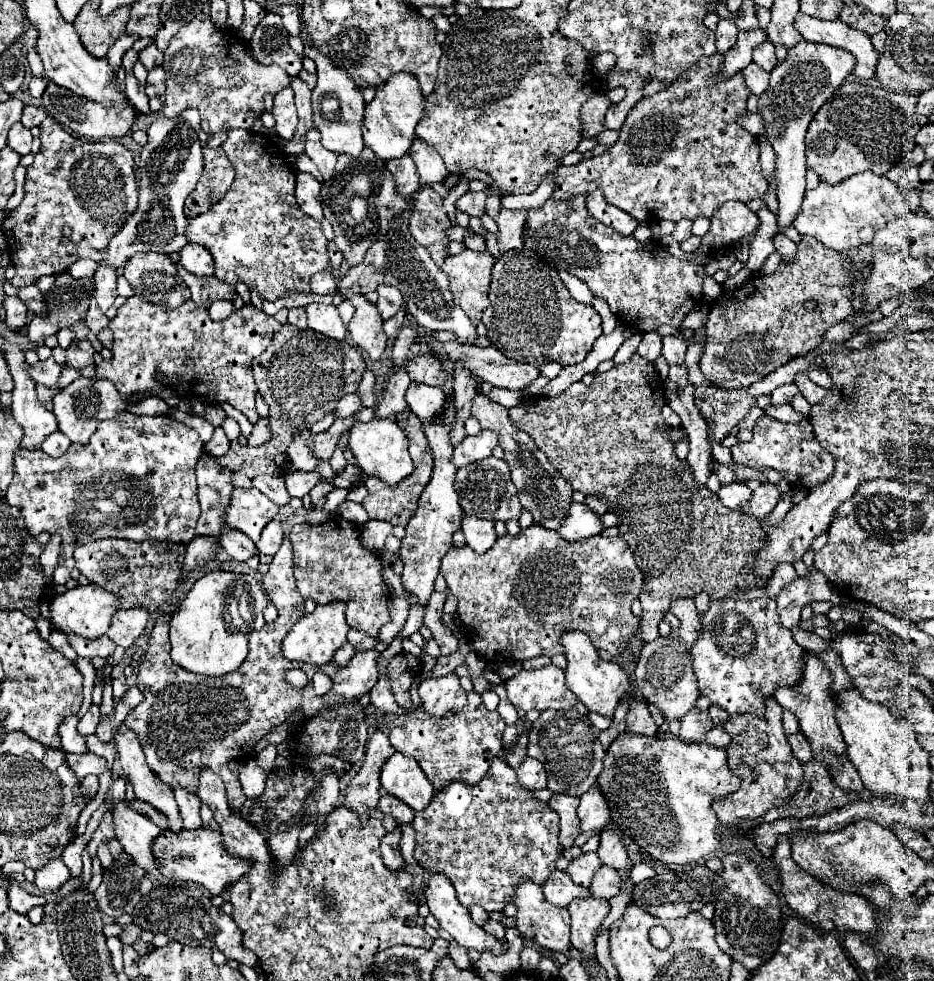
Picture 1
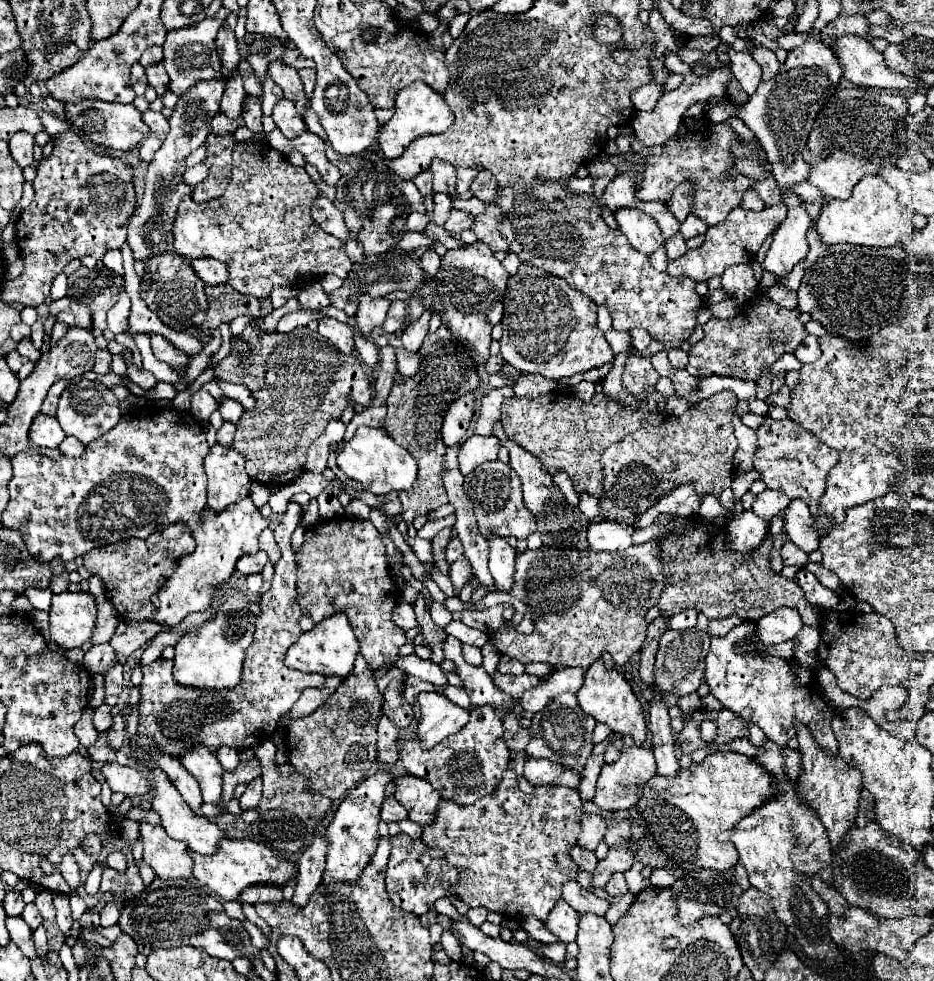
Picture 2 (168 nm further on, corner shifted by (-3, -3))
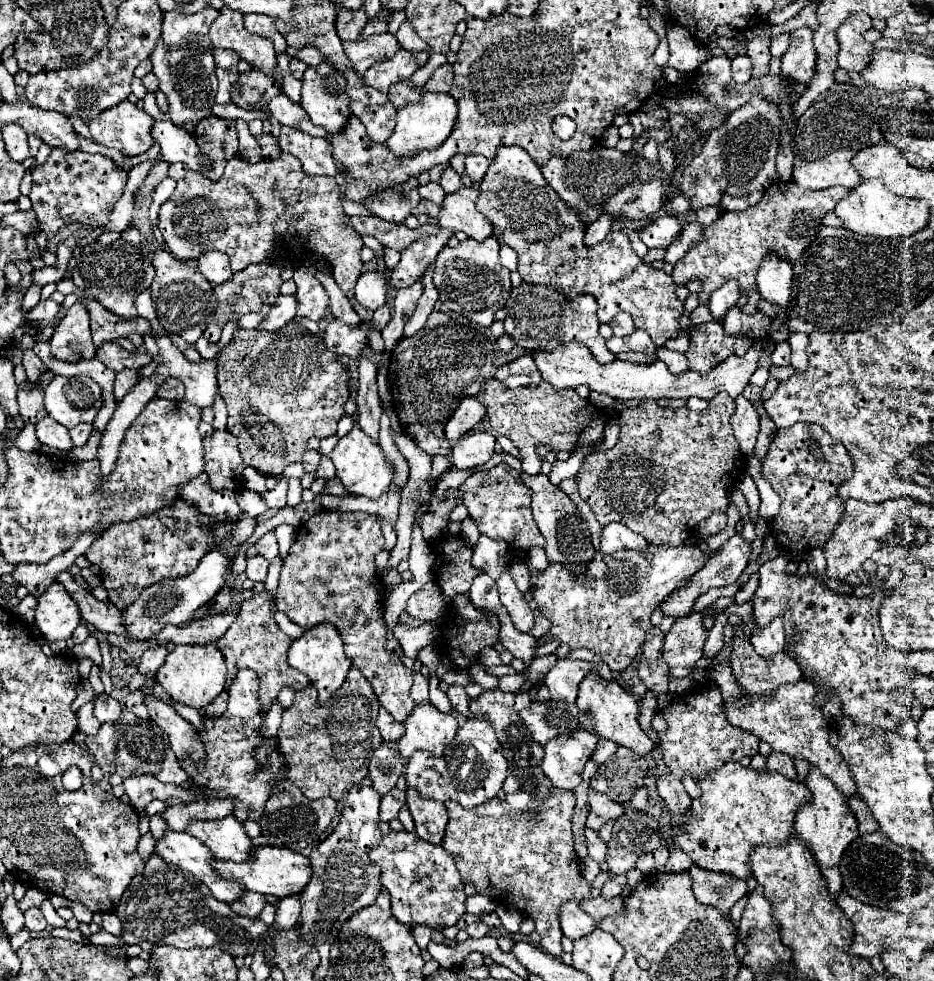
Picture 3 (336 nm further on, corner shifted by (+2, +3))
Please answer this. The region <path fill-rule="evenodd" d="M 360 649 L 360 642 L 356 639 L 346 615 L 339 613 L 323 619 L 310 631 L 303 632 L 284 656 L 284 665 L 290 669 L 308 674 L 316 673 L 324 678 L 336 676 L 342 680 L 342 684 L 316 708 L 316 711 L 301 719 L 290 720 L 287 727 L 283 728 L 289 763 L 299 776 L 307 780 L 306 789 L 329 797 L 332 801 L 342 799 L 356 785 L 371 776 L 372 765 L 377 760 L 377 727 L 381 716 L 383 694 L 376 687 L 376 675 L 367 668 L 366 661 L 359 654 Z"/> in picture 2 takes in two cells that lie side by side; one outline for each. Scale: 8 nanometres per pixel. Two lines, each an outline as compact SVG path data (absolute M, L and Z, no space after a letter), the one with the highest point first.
M339 613L323 619L320 623L306 633L302 633L293 645L288 648L284 656L284 665L302 673L316 673L319 676L336 676L339 680L346 680L354 670L356 656L361 649L360 642L356 639L354 630L346 615Z
M358 654L351 675L342 680L342 684L316 708L316 711L301 719L290 720L287 727L283 728L289 763L299 776L307 780L306 789L309 792L317 792L336 801L371 776L372 765L377 760L377 727L383 704L383 694L376 687L375 676L371 669L367 668L362 655Z

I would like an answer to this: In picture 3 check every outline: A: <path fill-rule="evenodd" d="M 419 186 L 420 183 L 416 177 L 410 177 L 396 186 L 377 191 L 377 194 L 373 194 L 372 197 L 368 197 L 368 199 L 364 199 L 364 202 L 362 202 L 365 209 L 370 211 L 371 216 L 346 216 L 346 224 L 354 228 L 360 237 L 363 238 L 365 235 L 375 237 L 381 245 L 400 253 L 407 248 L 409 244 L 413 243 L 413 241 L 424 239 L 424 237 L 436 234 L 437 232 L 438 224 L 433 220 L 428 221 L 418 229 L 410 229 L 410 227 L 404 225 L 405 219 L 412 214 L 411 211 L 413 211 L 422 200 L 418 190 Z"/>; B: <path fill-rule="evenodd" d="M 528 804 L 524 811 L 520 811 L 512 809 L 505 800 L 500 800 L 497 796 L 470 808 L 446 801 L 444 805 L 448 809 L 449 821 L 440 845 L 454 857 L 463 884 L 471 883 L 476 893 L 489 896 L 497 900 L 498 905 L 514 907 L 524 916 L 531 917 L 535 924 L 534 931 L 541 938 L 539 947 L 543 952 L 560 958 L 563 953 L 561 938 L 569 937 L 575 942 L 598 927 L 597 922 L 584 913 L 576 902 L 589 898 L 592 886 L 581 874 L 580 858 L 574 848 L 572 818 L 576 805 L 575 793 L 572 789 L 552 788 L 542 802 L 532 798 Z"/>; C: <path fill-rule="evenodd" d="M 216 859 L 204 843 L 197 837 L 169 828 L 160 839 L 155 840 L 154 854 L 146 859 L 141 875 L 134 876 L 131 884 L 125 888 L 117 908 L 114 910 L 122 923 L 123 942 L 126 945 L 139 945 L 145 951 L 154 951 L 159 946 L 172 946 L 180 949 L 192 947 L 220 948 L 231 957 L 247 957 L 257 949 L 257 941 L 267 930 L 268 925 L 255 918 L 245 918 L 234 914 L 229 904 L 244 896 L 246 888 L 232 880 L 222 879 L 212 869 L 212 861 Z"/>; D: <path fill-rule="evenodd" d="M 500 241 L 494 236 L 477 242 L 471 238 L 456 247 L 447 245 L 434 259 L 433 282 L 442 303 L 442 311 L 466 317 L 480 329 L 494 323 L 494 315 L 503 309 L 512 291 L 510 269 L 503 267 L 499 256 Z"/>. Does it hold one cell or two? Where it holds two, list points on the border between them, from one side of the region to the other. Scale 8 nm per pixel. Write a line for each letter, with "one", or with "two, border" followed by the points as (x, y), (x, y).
A: two, border (371, 216), (387, 220), (403, 224)
B: two, border (575, 900), (567, 900), (558, 910), (557, 917), (563, 936)
C: two, border (154, 854), (193, 874), (215, 898), (228, 904)
D: one

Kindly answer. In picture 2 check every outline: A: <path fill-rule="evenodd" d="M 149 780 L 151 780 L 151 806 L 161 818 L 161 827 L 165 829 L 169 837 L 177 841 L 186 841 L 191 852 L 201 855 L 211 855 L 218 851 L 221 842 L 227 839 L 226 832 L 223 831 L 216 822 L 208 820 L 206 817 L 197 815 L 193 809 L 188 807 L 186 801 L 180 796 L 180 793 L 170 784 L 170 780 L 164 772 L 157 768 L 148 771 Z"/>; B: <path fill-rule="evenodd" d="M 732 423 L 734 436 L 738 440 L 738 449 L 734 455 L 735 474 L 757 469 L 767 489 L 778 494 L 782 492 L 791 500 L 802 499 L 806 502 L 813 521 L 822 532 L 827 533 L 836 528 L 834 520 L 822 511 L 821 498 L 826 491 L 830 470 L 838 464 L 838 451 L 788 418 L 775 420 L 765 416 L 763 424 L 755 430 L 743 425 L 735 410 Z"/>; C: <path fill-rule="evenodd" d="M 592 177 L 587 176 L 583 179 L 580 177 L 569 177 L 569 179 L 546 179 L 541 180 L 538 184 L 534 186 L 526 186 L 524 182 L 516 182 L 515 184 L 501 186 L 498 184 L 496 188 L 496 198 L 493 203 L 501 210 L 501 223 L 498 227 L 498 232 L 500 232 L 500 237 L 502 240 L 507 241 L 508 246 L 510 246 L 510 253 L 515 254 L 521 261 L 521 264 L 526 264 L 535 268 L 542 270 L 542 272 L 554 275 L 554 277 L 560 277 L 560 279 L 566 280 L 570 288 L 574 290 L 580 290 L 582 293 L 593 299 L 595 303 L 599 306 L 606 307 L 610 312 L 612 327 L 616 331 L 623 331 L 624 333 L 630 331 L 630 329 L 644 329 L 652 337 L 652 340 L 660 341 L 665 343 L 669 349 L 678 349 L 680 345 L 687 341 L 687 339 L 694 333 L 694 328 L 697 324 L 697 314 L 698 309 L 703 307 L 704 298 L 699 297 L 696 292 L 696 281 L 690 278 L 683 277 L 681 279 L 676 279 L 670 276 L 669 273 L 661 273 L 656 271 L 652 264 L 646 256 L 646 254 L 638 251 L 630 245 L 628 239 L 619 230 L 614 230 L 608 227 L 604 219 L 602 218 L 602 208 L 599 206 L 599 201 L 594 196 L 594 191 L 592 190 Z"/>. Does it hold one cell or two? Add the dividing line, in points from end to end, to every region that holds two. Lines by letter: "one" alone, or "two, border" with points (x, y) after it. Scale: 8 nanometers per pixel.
A: one
B: two, border (756, 430), (757, 448), (752, 458), (754, 467)
C: one

